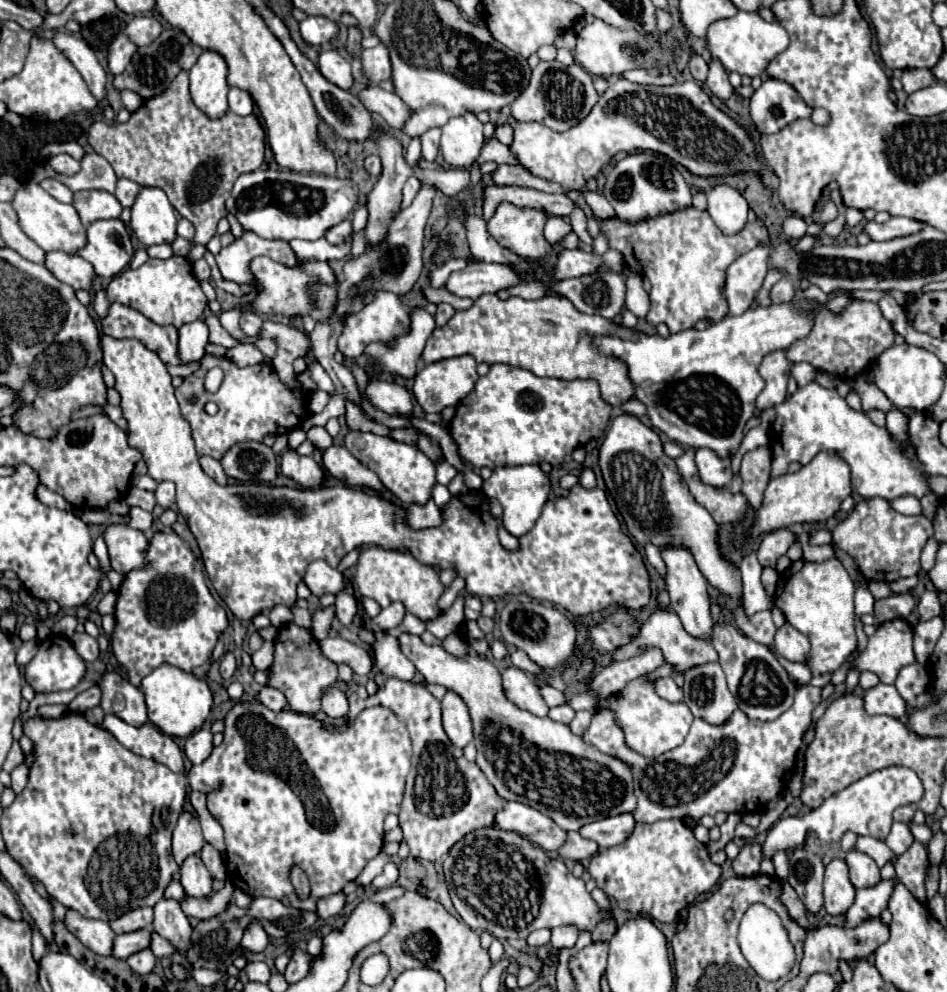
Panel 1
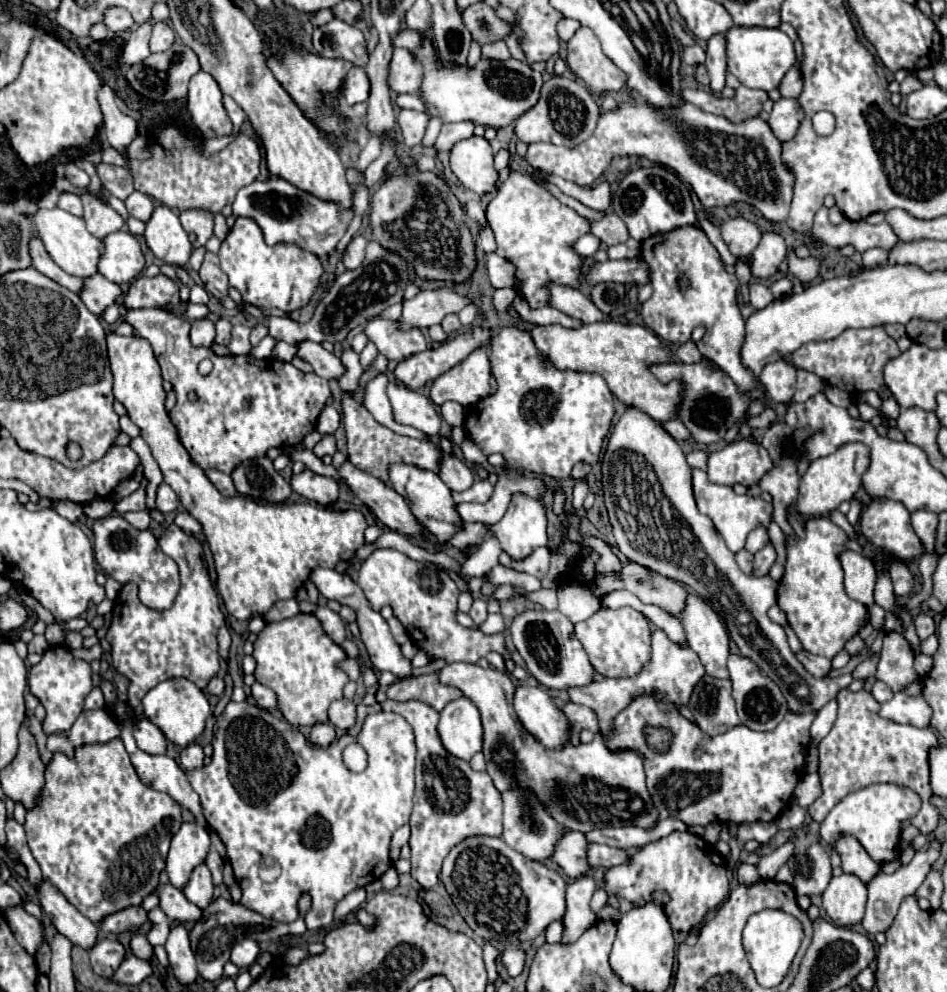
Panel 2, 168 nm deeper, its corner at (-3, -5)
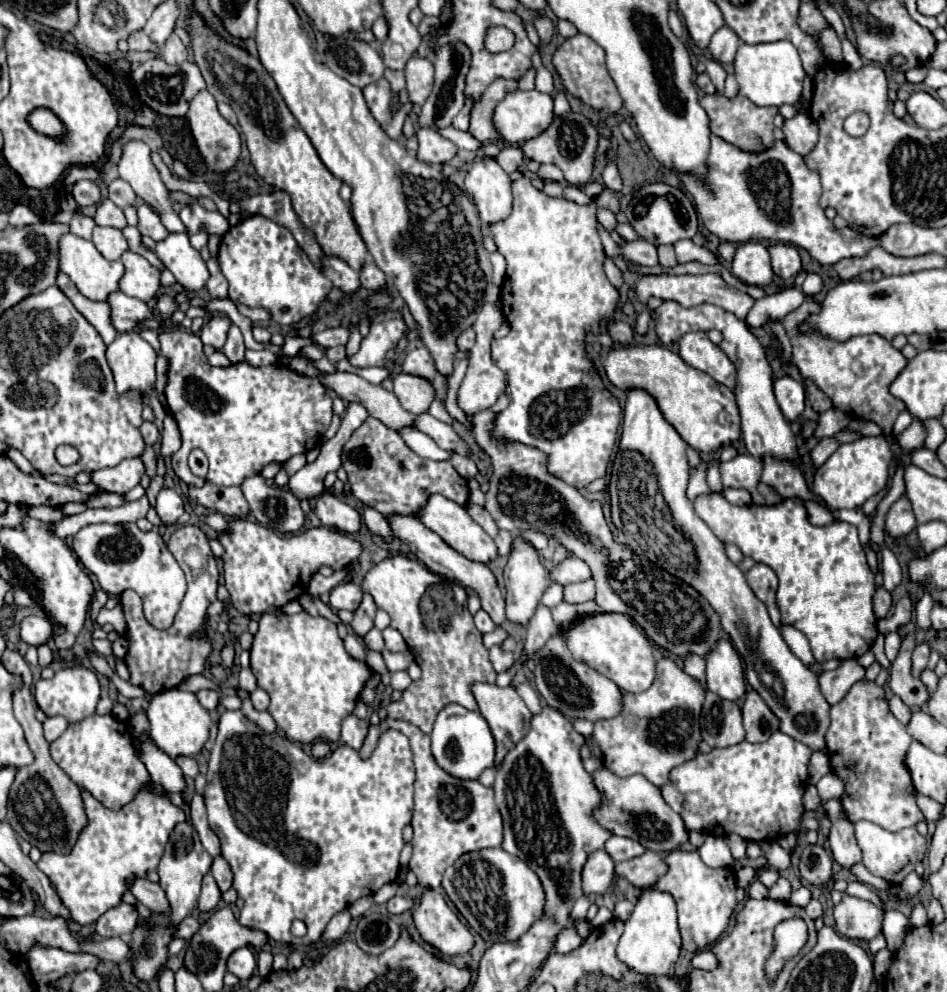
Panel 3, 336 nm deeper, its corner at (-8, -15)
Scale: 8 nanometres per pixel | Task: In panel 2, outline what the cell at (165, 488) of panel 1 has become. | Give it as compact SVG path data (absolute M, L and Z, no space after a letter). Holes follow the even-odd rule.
M163 482L157 490L157 510L163 512L163 514L169 514L169 512L177 510L177 506L179 506L177 494L173 492L173 488L169 484Z

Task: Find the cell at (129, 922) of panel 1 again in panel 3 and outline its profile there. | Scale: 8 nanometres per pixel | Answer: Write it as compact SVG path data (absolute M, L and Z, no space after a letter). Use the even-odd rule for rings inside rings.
M120 904L110 908L108 912L104 912L98 920L96 920L96 932L102 938L126 938L138 922L138 912L134 906L130 904Z

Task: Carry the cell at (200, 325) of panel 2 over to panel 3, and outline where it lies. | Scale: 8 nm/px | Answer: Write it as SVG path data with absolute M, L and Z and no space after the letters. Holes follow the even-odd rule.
M214 316L206 326L202 326L200 340L218 350L218 348L224 346L230 326L232 326L232 322L230 322L228 316Z

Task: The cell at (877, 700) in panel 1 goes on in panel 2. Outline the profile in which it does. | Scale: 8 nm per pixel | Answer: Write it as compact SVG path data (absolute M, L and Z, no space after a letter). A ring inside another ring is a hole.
M895 692L891 700L881 704L879 716L887 718L891 722L925 728L925 726L929 726L929 720L931 720L931 708L927 706L927 702L921 696L911 698L903 692Z

